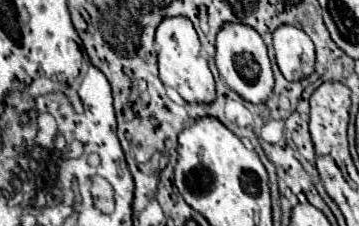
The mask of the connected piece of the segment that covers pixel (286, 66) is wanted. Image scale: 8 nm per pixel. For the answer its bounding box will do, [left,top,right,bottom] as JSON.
[273,24,313,80]

